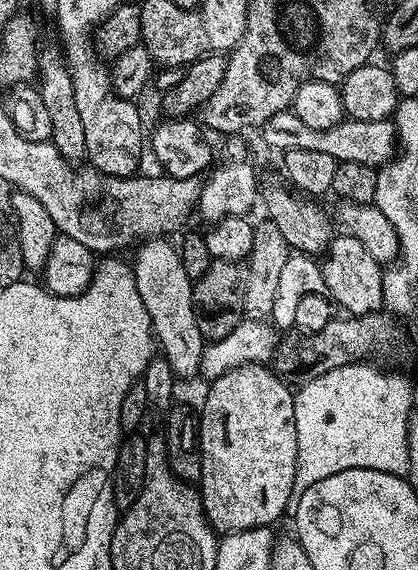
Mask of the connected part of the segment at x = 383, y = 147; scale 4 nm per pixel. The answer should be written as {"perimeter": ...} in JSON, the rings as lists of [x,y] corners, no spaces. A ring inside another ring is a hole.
{"perimeter":[[[292,111],[275,114],[267,124],[264,124],[261,134],[277,151],[289,148],[314,149],[328,153],[336,162],[365,164],[380,168],[390,162],[398,150],[398,131],[394,120],[357,121],[350,117],[342,119],[329,129],[317,130],[303,123]]]}

